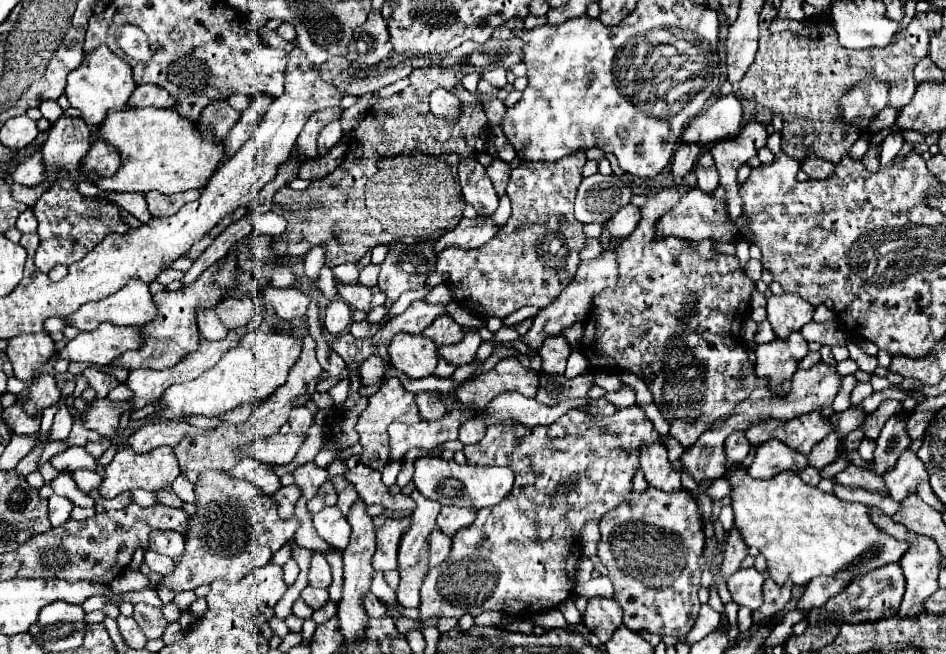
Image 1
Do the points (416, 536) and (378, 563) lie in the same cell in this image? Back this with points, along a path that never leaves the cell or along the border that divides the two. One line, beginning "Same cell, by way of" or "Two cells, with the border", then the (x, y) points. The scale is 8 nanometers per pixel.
Two cells, with the border (398, 570), (399, 545), (402, 536), (405, 535), (405, 533), (409, 530), (409, 527), (411, 526), (411, 516)

